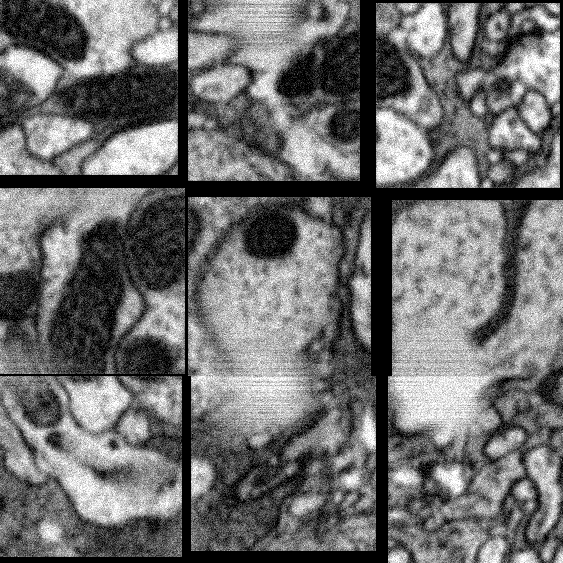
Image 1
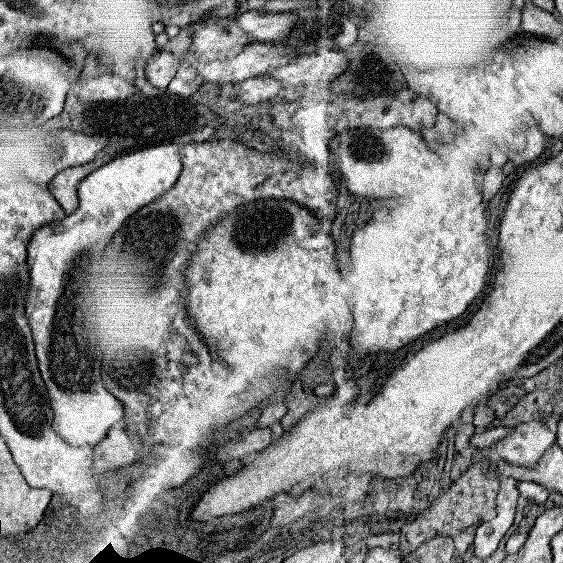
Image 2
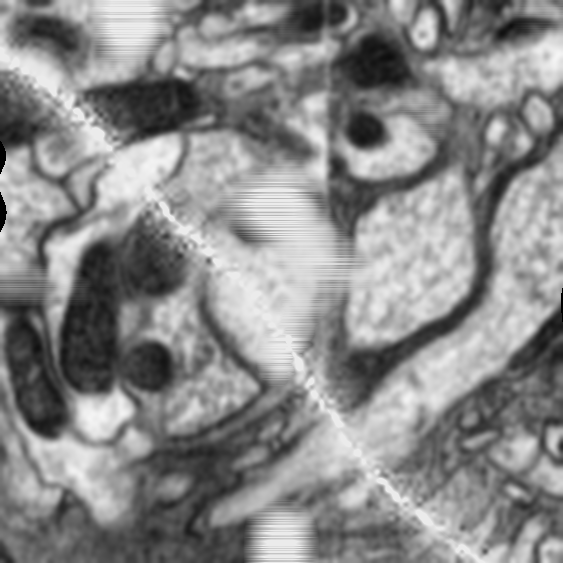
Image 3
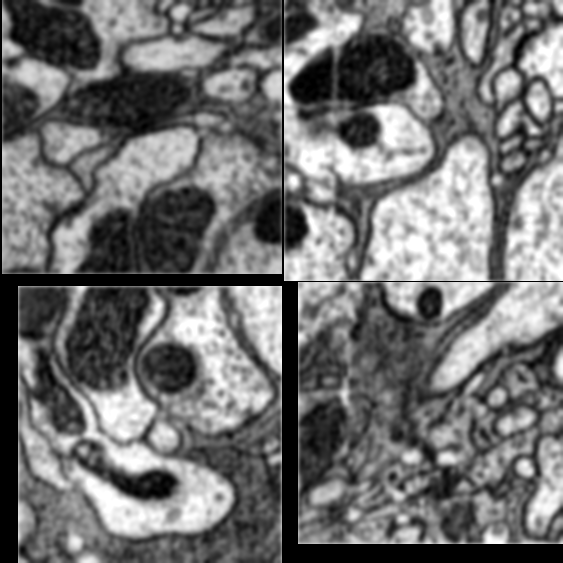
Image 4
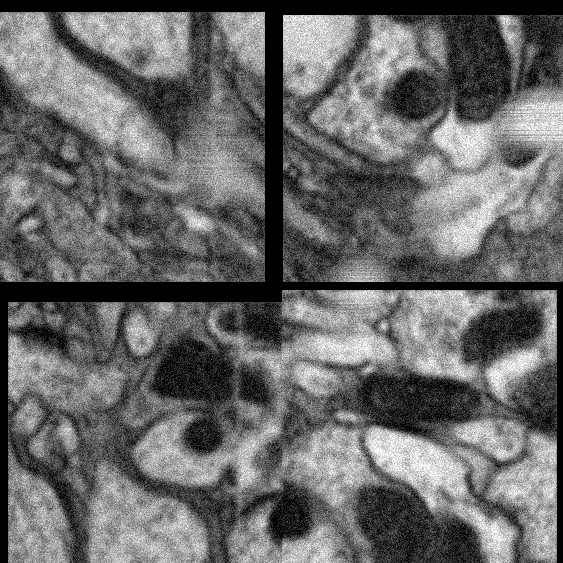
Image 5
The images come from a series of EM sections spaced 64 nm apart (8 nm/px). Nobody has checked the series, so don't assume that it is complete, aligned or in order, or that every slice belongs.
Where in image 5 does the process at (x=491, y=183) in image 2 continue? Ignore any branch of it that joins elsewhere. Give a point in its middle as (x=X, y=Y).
(x=73, y=478)

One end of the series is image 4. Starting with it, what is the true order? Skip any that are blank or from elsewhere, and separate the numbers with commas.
4, 1, 5, 3, 2

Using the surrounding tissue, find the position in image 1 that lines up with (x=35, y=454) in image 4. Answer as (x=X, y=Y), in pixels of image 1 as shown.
(x=12, y=444)

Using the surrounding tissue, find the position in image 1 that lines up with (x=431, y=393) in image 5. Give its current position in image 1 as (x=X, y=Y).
(x=115, y=89)

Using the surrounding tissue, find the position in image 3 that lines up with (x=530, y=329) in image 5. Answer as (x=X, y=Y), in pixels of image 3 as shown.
(x=18, y=36)

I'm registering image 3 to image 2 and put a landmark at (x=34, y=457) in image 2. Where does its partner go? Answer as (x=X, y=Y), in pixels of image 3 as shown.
(x=48, y=455)

